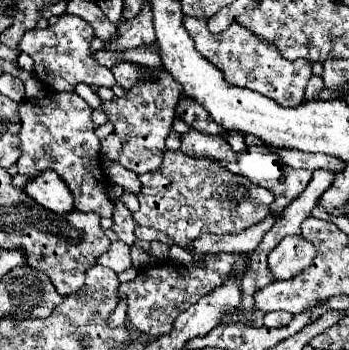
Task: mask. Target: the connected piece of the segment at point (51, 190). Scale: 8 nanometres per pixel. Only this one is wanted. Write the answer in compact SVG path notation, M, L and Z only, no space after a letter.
M41 171L41 175L31 177L23 191L53 213L65 215L73 209L73 195L55 171Z

